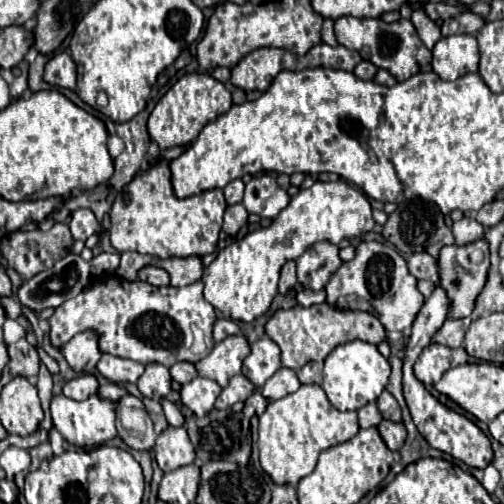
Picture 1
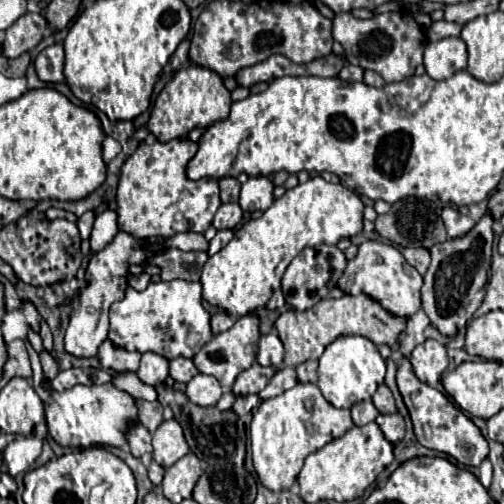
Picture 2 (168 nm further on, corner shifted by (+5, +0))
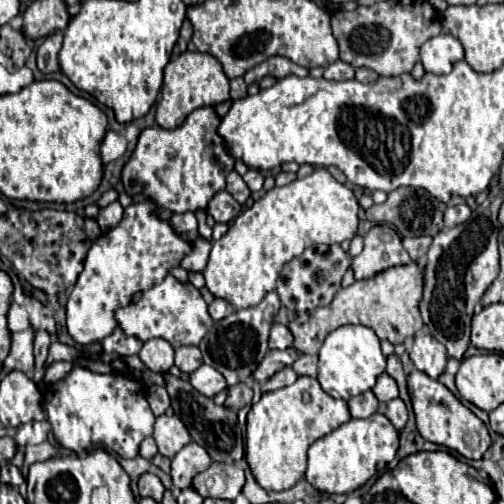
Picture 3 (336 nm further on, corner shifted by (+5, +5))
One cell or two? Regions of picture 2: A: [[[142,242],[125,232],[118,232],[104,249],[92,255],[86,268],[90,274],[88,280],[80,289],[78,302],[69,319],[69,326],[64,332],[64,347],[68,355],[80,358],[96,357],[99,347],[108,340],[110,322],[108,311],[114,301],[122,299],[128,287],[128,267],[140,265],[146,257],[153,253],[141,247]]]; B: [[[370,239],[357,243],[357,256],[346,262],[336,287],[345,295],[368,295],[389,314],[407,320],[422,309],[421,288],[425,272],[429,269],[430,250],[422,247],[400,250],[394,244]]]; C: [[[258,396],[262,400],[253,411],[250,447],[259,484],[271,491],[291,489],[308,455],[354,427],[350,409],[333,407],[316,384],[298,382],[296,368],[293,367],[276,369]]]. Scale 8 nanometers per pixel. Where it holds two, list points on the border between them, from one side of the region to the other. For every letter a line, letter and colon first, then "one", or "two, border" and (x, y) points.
A: one
B: two, border (402, 250), (402, 256), (423, 276)
C: two, border (298, 382), (279, 394), (262, 400)

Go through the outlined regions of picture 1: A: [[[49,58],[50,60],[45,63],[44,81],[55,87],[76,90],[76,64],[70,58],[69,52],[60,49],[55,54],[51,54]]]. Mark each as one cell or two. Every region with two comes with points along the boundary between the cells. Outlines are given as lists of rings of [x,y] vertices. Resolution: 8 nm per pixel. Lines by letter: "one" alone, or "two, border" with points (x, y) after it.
A: one

